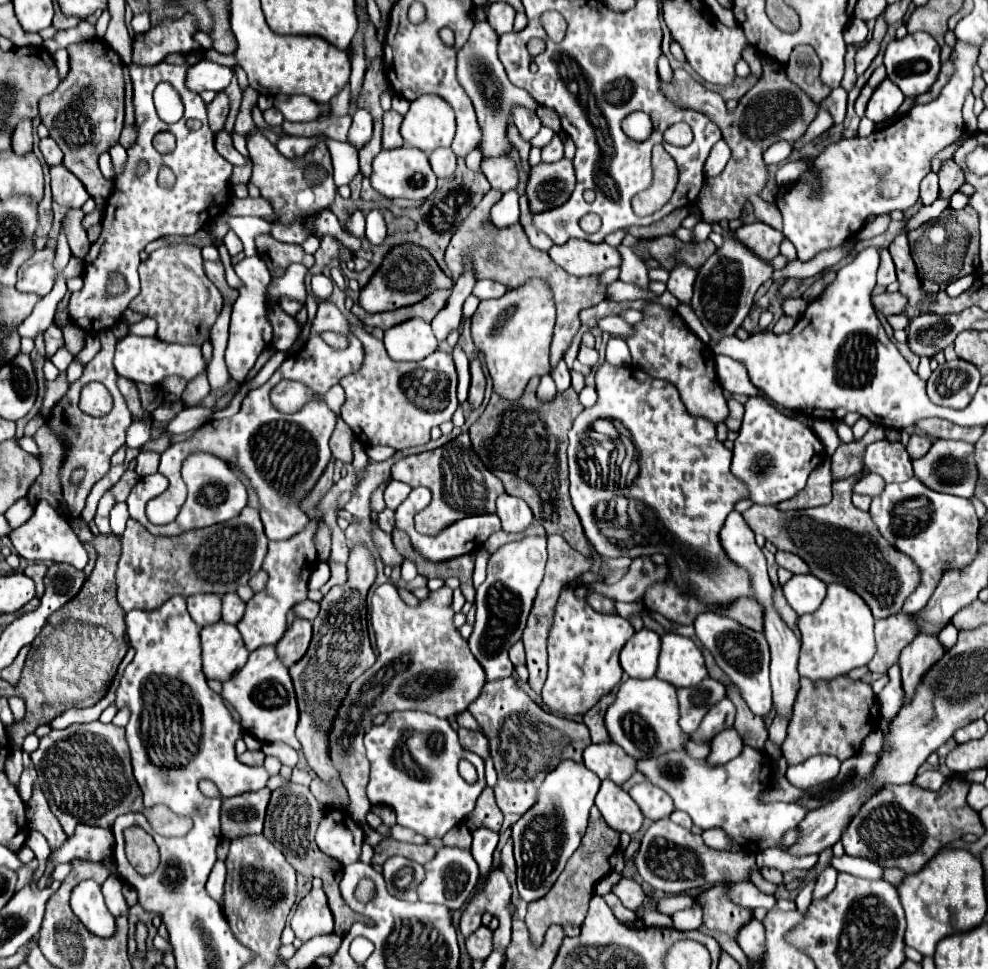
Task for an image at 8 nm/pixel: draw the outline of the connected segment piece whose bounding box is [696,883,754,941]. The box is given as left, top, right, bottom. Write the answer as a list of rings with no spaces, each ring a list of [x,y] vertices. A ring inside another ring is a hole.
[[[718,883],[708,891],[700,893],[696,899],[702,903],[704,927],[710,931],[726,933],[730,939],[736,941],[738,931],[746,923],[750,923],[754,913],[752,909],[732,903],[732,899],[728,897],[728,889],[730,889],[730,883]]]

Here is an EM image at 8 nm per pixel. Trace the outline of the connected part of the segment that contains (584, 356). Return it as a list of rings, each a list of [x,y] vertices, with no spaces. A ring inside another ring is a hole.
[[[580,345],[577,359],[584,365],[588,365],[588,367],[594,367],[598,363],[598,351],[596,349],[590,349],[586,345]]]

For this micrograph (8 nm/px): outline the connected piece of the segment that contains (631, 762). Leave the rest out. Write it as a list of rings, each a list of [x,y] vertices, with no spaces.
[[[616,743],[590,745],[584,749],[584,765],[594,771],[600,779],[612,779],[616,785],[622,785],[636,771],[636,759],[626,755]]]

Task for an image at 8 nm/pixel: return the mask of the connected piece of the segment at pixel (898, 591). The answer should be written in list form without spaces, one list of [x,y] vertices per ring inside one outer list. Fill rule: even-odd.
[[[858,477],[834,481],[834,499],[824,507],[778,511],[768,505],[752,505],[742,517],[754,533],[764,535],[778,551],[796,553],[808,563],[810,573],[824,583],[846,585],[868,603],[876,619],[884,619],[900,613],[902,603],[916,591],[920,585],[920,567],[908,555],[886,543],[870,513],[856,511],[852,505],[852,487],[856,481]]]

